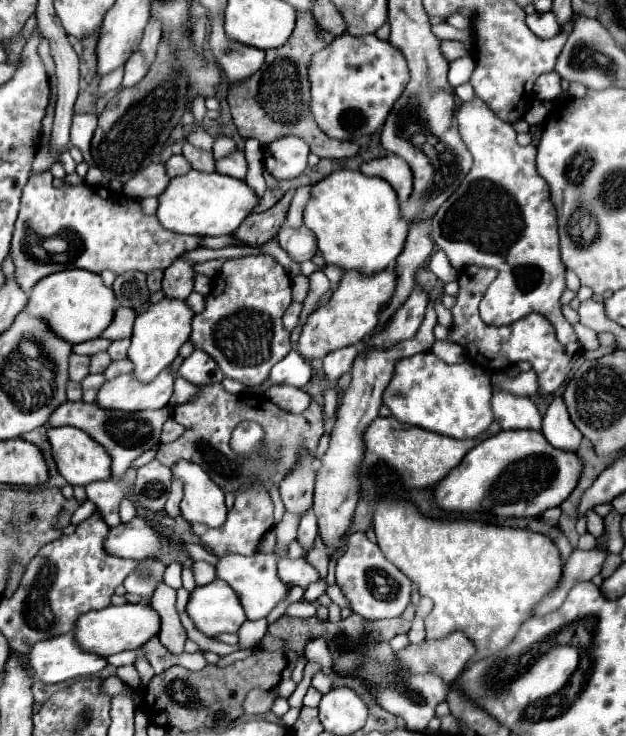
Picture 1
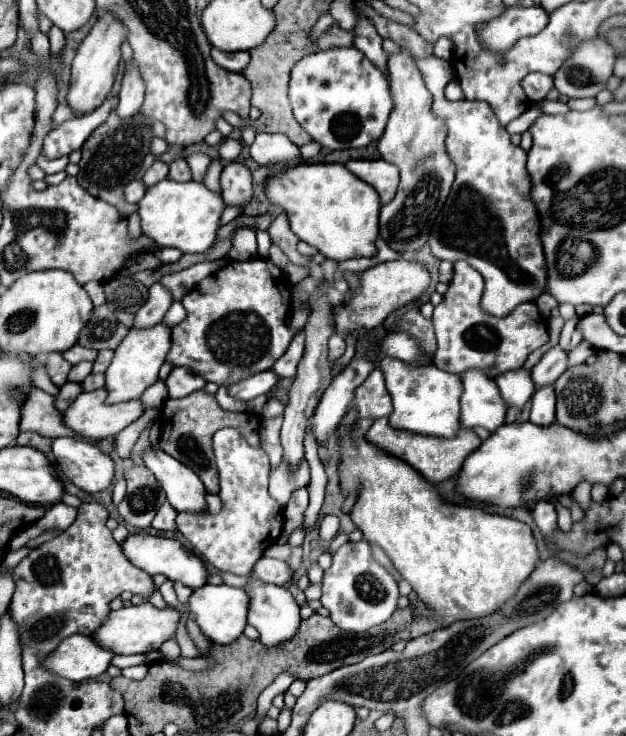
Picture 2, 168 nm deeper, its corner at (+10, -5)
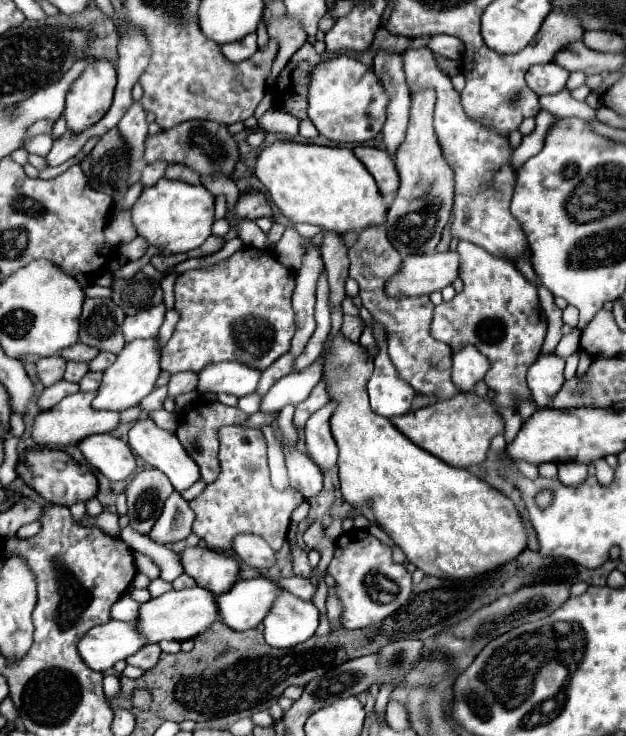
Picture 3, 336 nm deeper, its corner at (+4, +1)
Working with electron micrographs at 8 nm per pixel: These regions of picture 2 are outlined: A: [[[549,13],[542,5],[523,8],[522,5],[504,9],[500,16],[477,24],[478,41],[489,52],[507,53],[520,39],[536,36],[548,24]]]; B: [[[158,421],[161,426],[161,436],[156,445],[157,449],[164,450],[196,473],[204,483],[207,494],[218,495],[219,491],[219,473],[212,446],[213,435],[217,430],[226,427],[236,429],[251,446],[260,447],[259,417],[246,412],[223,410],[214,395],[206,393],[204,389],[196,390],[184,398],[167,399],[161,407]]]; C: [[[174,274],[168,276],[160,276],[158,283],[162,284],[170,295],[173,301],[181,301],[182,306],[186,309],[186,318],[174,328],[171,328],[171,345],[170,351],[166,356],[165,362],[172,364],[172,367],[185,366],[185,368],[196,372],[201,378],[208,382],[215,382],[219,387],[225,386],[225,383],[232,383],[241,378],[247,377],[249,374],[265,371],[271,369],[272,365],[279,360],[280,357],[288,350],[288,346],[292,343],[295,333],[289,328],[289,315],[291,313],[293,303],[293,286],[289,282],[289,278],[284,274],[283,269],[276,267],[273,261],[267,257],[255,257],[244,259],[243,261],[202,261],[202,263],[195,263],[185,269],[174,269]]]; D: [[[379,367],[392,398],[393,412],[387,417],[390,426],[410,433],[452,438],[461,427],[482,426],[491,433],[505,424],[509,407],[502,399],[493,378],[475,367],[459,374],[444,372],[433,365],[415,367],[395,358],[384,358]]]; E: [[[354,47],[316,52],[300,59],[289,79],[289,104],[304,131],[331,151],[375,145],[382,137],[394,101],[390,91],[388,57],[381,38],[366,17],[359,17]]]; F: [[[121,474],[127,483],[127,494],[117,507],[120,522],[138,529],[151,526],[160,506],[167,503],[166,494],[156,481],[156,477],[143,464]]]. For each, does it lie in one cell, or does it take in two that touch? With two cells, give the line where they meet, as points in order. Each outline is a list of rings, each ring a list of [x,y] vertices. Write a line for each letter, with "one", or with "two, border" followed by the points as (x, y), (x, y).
A: one
B: one
C: two, border (224, 262), (219, 268), (206, 275), (190, 289), (181, 298), (181, 301)
D: two, border (459, 374), (459, 424), (461, 426)
E: two, border (354, 47), (371, 62), (388, 77)
F: one

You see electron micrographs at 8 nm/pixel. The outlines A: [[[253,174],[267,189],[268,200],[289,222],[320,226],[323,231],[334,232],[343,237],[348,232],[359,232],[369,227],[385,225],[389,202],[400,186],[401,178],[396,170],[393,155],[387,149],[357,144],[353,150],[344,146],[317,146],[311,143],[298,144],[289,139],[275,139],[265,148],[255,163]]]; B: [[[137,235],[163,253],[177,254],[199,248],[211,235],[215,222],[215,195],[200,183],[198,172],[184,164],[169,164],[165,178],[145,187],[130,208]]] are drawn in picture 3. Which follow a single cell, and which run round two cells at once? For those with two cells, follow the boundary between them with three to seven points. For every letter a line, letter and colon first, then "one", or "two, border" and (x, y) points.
A: two, border (353, 150), (355, 157), (373, 177), (379, 193), (388, 202)
B: two, border (165, 177), (181, 179), (188, 183), (200, 185)

